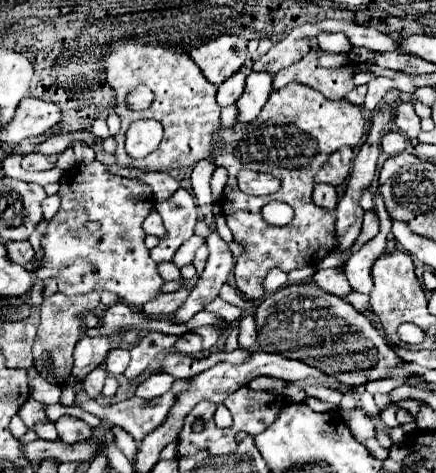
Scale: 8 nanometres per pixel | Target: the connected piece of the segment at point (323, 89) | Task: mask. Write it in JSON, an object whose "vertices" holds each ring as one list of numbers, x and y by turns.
{"vertices":[[309,51,301,61,293,63,289,69,283,69,279,73,273,75,273,87,279,89,291,81,315,87,319,93,323,93,327,99,339,101,343,99,351,89,355,88,355,84,351,79,357,73,357,67,347,61,345,67,341,69,323,69,317,63,317,53]]}

